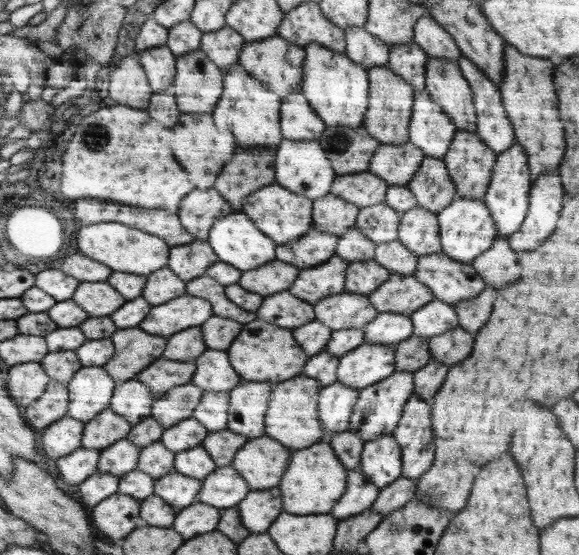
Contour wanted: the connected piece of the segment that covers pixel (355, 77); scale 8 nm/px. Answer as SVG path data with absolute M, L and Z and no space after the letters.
M309 43L305 47L305 66L302 92L310 108L325 121L327 126L358 128L364 123L369 108L369 74L361 65L350 61L345 53L332 52L321 43Z

